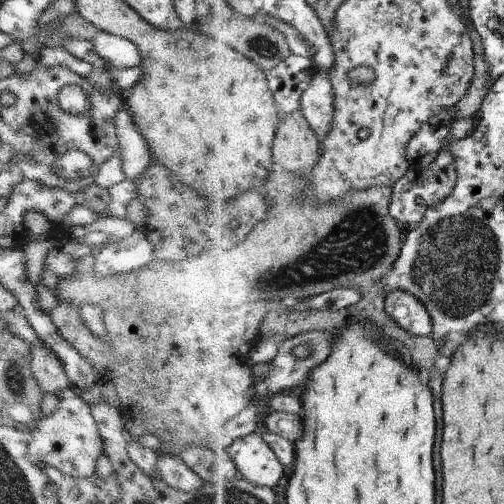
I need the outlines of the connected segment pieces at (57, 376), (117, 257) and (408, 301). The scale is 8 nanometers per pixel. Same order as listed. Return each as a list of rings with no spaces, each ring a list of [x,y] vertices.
[[[32,346],[31,352],[31,371],[40,386],[42,394],[54,392],[61,395],[71,387],[66,371],[62,362],[50,352],[48,346]]]
[[[135,229],[130,236],[119,242],[110,241],[108,244],[98,249],[95,255],[95,272],[98,276],[114,276],[114,274],[126,274],[126,272],[134,272],[140,270],[142,266],[150,264],[155,259],[154,247],[142,229]]]
[[[396,290],[385,298],[385,310],[401,328],[414,336],[432,336],[434,320],[426,304],[404,290]]]

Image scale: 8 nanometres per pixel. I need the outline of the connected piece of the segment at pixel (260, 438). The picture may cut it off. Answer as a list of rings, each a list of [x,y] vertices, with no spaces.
[[[263,431],[248,435],[227,450],[240,474],[256,486],[274,488],[286,474],[277,452],[270,448]]]

